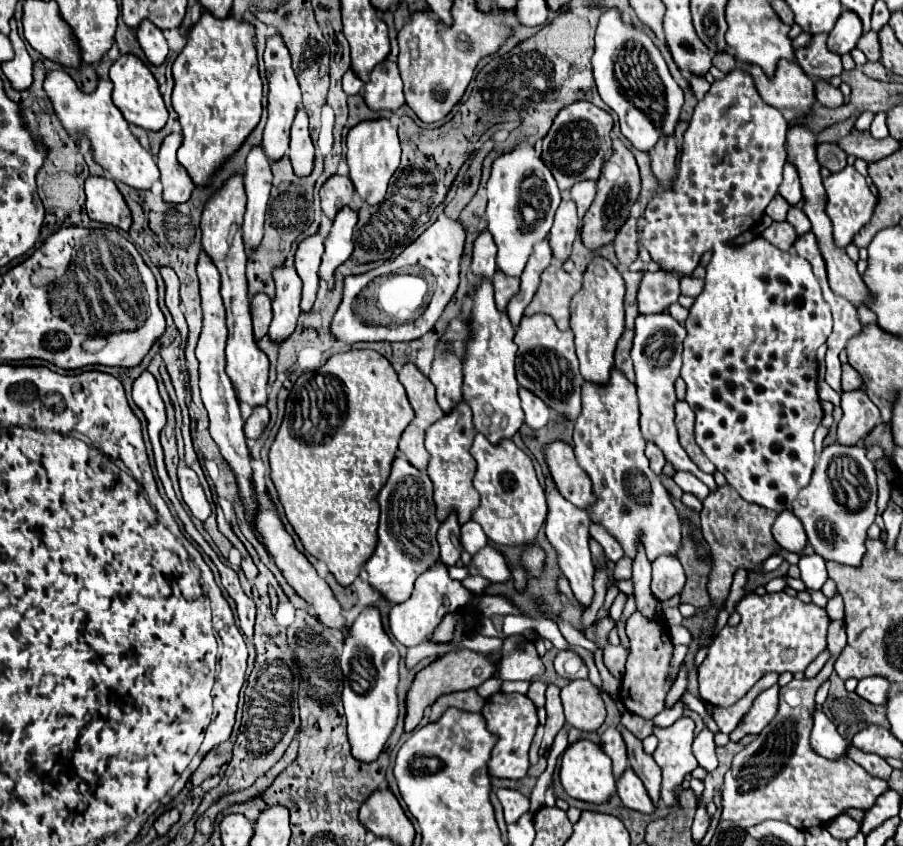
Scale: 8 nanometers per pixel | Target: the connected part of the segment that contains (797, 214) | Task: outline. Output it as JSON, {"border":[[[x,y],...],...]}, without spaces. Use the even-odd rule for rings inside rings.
{"border":[[[790,206],[786,220],[796,228],[796,234],[806,234],[810,230],[810,220],[806,218],[804,210],[798,206]]]}

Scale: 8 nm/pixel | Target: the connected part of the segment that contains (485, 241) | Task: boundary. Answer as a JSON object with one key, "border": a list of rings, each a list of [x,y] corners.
{"border":[[[488,228],[474,240],[472,272],[474,272],[474,284],[484,276],[492,278],[492,274],[496,272],[496,246]]]}

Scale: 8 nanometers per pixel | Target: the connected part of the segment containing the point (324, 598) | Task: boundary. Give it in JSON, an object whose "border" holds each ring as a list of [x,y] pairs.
{"border":[[[258,492],[258,534],[262,534],[262,542],[266,546],[266,550],[270,552],[270,556],[274,558],[276,566],[282,570],[286,582],[306,600],[314,606],[314,612],[316,616],[328,626],[328,628],[342,628],[346,630],[346,620],[342,616],[342,610],[340,610],[340,604],[338,600],[334,598],[330,586],[318,576],[318,572],[314,570],[314,566],[308,562],[308,558],[296,548],[292,536],[286,532],[280,516],[278,516],[278,510],[276,510],[276,504],[272,502],[270,494],[268,492]]]}

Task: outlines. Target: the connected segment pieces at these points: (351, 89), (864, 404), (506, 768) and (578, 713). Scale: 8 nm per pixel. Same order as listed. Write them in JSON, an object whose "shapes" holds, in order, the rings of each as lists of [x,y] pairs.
{"shapes":[[[[352,68],[344,74],[342,84],[344,84],[344,92],[346,92],[346,94],[358,94],[358,92],[362,90],[362,86],[364,86],[364,82],[354,74]]],[[[862,388],[842,392],[842,420],[838,422],[838,442],[858,444],[876,424],[880,424],[880,410],[870,402]]],[[[496,692],[494,696],[490,696],[482,708],[482,716],[488,722],[488,728],[500,736],[500,740],[496,742],[496,746],[492,748],[492,758],[488,762],[488,770],[492,776],[498,778],[512,778],[512,780],[520,780],[526,776],[528,772],[528,748],[530,742],[536,734],[538,728],[538,710],[534,706],[534,702],[526,696],[526,694],[506,694],[506,692]]],[[[590,680],[568,682],[562,688],[562,706],[566,722],[584,732],[598,730],[606,718],[602,694]]]]}

